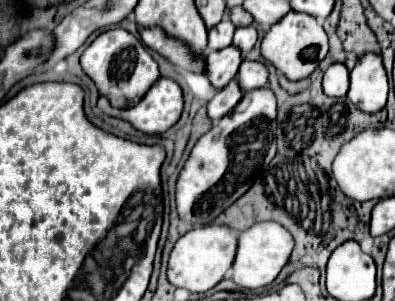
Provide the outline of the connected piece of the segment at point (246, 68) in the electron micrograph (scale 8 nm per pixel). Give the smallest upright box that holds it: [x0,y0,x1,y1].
[236,61,268,91]

